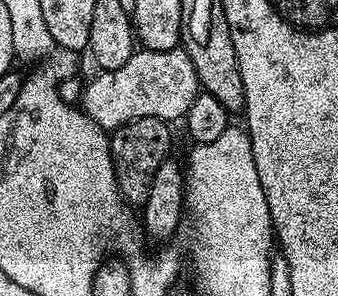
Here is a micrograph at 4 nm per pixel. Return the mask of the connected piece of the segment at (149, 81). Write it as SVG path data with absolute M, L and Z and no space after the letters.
M183 48L174 50L137 49L135 54L117 70L106 70L97 73L93 82L89 81L84 88L82 110L88 119L98 124L106 132L117 130L122 124L139 118L163 118L165 120L183 119L186 108L194 104L196 95L201 93L198 72L194 72L194 64L190 64L190 56Z

